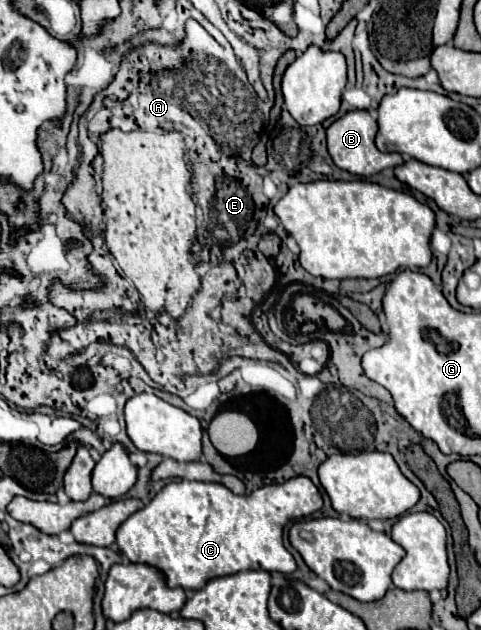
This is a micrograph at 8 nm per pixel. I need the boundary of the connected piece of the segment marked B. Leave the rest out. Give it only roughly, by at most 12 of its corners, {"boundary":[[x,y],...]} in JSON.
{"boundary":[[346,112],[326,130],[334,164],[372,176],[404,162],[374,146],[378,124]]}

